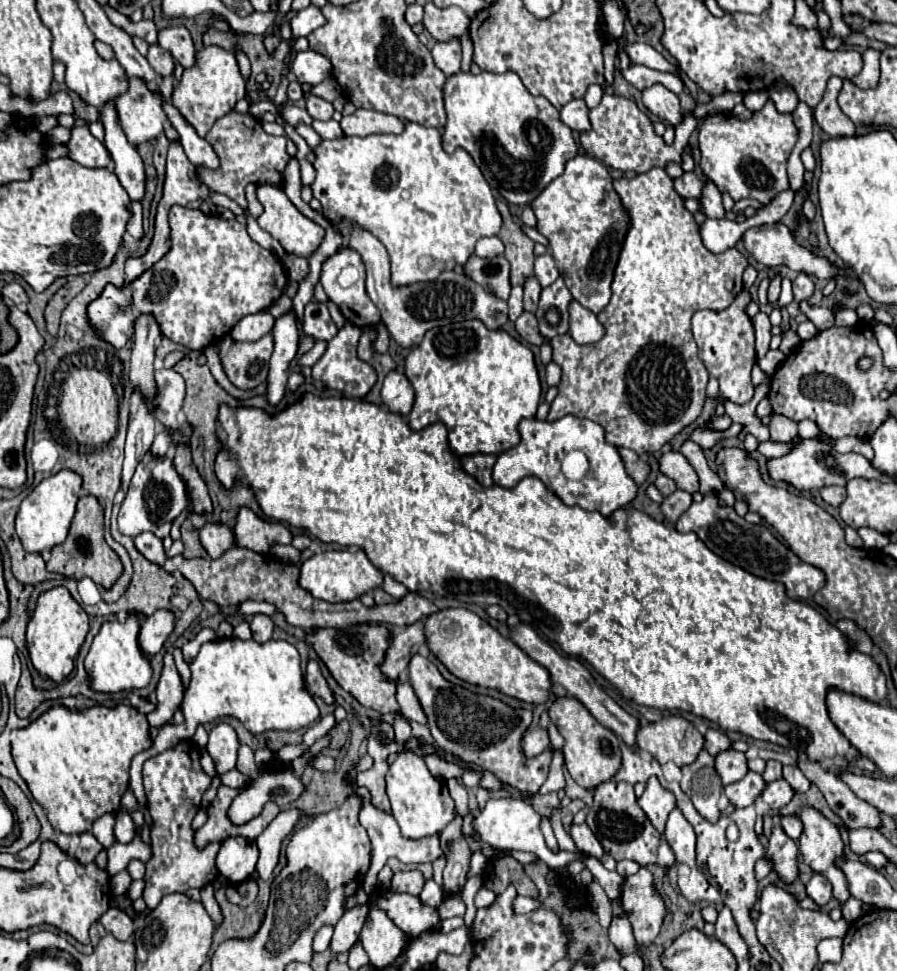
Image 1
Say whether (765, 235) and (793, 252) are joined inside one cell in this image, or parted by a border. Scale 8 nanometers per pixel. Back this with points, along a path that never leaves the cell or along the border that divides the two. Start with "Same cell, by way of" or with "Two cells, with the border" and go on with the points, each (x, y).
Same cell, by way of (781, 242)

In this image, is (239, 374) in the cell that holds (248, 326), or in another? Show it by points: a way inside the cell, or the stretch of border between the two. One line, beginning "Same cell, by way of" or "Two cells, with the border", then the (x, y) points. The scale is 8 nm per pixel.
Two cells, with the border (230, 333), (230, 336), (234, 340), (246, 342), (255, 342), (256, 340), (262, 338), (262, 336), (271, 333)

